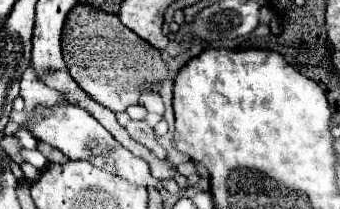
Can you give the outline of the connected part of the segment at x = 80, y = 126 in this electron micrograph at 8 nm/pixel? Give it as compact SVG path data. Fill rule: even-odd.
M56 106L56 108L46 108L44 110L46 116L44 120L34 120L34 114L28 118L26 126L28 130L42 142L48 142L50 146L58 148L60 152L64 152L70 160L86 160L102 170L108 170L132 184L138 186L156 186L158 182L152 178L148 164L134 156L130 150L126 150L120 142L116 142L116 138L94 118L90 116L84 108L80 106Z

